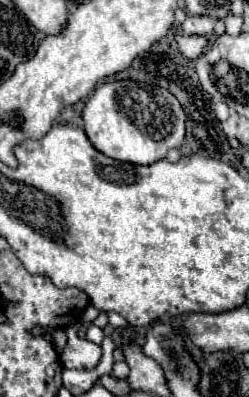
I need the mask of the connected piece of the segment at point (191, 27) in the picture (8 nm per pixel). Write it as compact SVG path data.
M188 16L184 22L182 22L182 32L192 36L210 36L214 30L214 20L212 18L206 18L206 16Z

